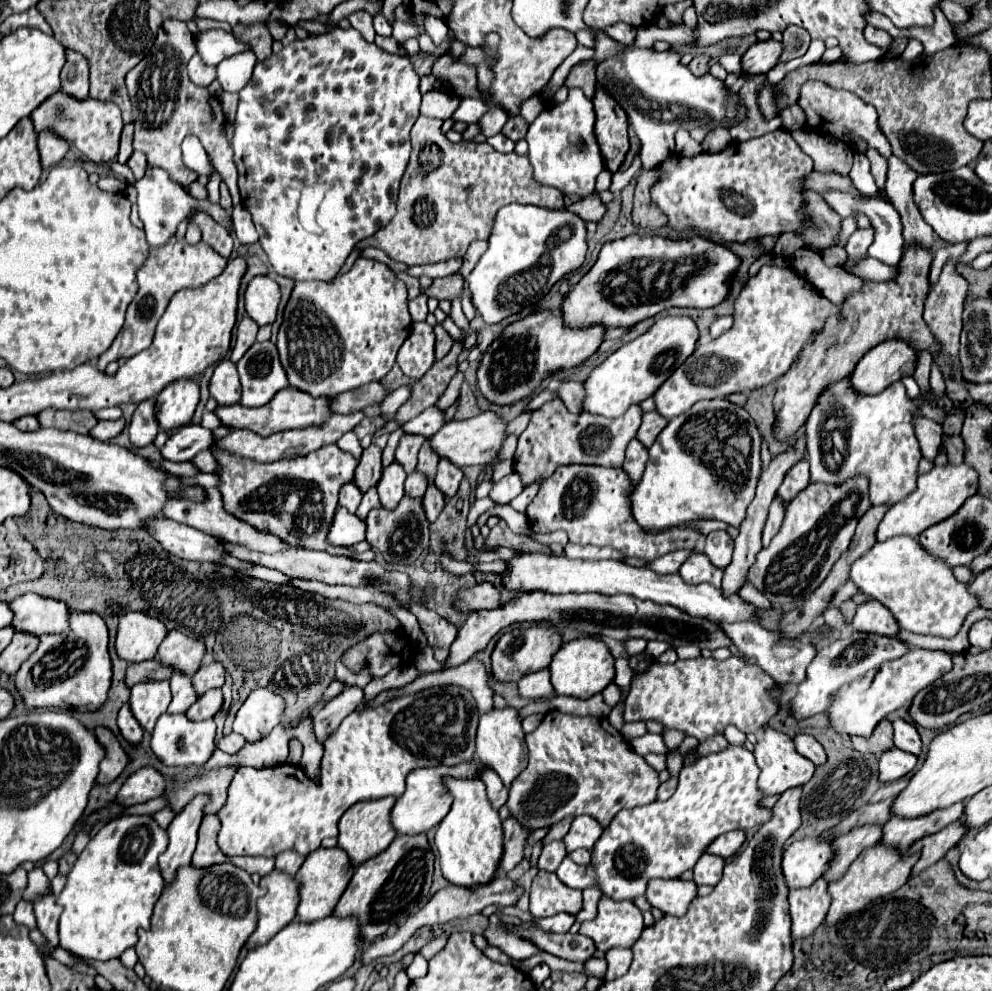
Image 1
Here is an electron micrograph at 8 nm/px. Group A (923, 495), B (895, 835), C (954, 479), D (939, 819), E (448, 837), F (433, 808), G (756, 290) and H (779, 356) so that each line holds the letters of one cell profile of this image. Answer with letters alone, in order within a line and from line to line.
A C
B D
E
F
G H

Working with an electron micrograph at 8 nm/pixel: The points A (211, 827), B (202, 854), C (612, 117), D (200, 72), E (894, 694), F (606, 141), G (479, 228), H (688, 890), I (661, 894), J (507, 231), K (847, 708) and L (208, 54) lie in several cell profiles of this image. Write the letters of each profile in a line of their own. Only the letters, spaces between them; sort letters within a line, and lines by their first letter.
A B
C F
D
E K
G
H I
J
L

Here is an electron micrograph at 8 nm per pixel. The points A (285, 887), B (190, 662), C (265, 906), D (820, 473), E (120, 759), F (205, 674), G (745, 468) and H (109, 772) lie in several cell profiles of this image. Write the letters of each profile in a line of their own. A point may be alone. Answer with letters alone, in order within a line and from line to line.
A C
B
D
E H
F
G

